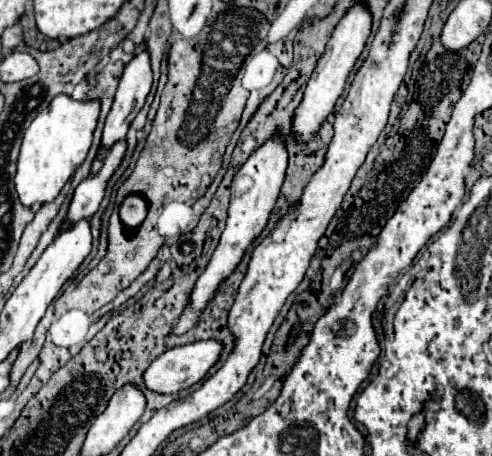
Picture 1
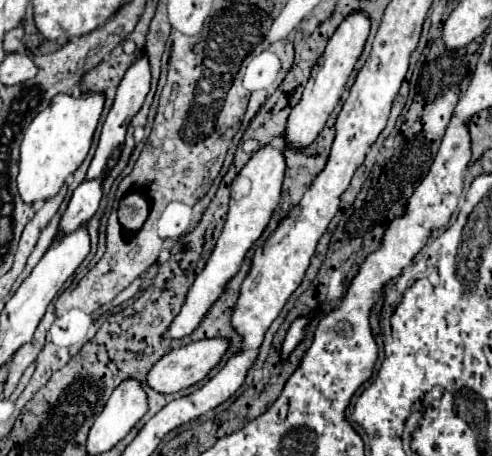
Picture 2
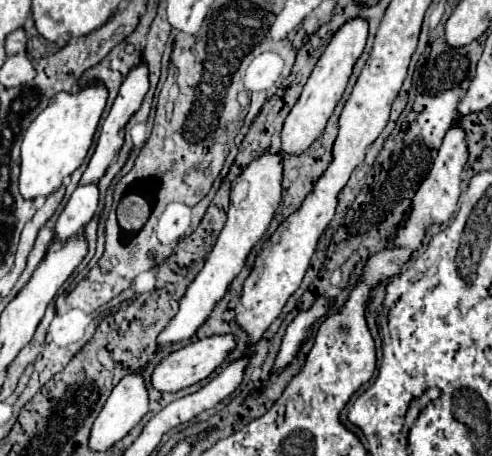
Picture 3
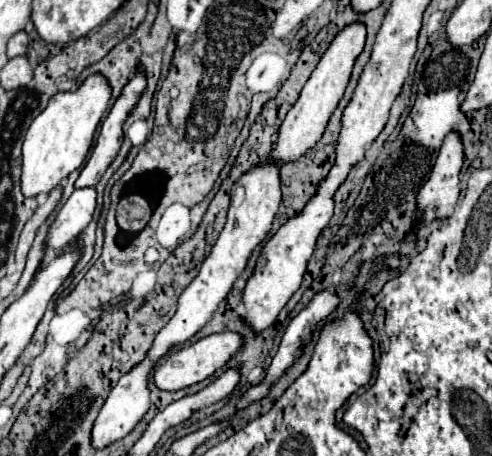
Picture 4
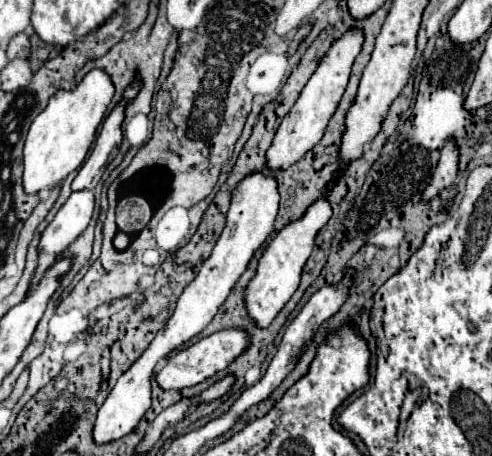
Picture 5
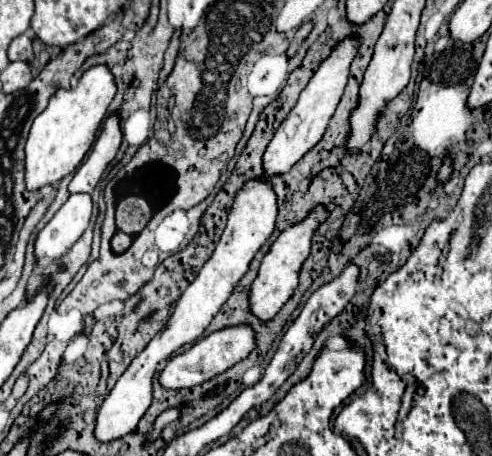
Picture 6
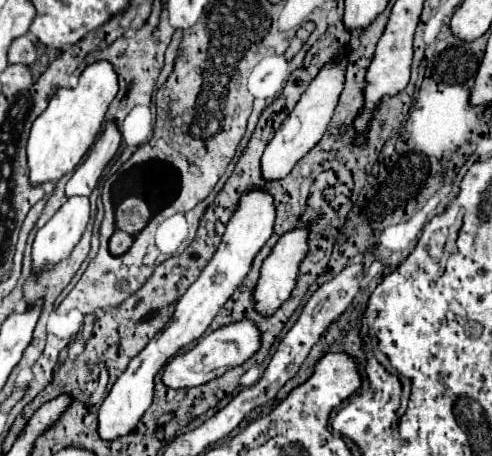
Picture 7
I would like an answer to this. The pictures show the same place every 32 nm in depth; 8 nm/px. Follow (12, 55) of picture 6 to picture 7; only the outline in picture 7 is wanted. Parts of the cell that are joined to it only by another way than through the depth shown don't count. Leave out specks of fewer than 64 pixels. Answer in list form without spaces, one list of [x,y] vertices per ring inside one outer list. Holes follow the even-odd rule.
[[[20,36],[10,44],[8,50],[8,62],[10,64],[32,64],[36,60],[36,50],[34,50],[34,42],[28,36]]]

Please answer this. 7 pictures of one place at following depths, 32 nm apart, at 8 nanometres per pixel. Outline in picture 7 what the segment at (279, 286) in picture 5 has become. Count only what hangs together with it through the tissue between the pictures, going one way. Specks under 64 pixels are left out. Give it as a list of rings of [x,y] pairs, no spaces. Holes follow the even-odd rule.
[[[308,226],[304,228],[294,228],[290,232],[284,232],[278,242],[274,244],[272,252],[268,254],[268,258],[264,260],[262,268],[260,268],[260,278],[256,282],[256,288],[252,292],[254,298],[254,310],[262,316],[272,316],[292,294],[296,280],[298,280],[298,268],[302,264],[302,260],[308,254]]]

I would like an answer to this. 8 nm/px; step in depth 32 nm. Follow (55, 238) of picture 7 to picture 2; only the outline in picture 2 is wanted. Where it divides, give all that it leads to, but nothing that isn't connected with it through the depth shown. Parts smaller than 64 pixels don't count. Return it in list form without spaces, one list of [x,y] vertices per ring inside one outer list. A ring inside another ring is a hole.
[[[116,146],[116,150],[112,152],[104,172],[100,178],[94,178],[94,180],[84,180],[72,194],[70,198],[70,204],[60,220],[60,228],[58,232],[60,234],[68,234],[68,232],[74,232],[82,222],[88,222],[98,206],[100,206],[100,200],[102,200],[102,182],[104,178],[110,174],[110,170],[114,168],[114,160],[118,160],[122,154],[122,146]]]

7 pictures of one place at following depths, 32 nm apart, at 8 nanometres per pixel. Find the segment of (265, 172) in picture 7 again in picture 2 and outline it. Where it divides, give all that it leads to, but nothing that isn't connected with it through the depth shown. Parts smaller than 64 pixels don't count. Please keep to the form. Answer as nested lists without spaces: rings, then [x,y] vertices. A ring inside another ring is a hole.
[[[354,10],[352,14],[348,14],[342,20],[342,24],[336,28],[334,36],[328,40],[328,46],[326,46],[324,54],[318,58],[318,62],[312,70],[312,76],[310,76],[306,88],[304,88],[302,100],[294,106],[294,110],[288,118],[286,146],[304,148],[320,134],[320,128],[324,126],[324,122],[332,114],[336,102],[340,100],[340,96],[344,92],[344,86],[346,86],[346,82],[348,82],[348,78],[354,70],[354,64],[364,50],[368,32],[370,32],[370,18],[368,18],[368,14],[364,14],[360,10]]]

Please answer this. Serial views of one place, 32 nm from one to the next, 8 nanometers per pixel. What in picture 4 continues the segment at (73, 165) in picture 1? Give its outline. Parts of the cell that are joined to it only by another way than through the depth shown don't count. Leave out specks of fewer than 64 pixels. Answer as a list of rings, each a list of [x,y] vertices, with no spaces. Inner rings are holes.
[[[100,74],[88,76],[76,92],[58,92],[52,96],[46,110],[34,118],[24,138],[20,186],[26,198],[52,192],[70,172],[82,166],[108,102],[110,88]]]

